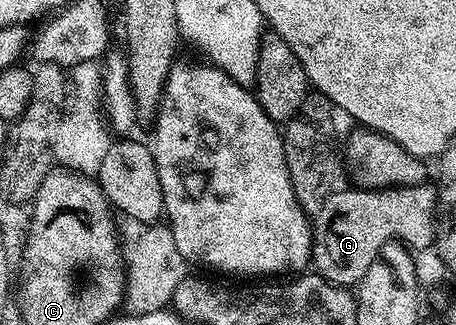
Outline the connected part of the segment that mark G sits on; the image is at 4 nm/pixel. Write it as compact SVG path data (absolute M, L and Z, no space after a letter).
M393 189L356 190L334 190L315 219L312 266L322 279L346 289L360 283L367 269L378 262L383 245L394 238L403 202L402 196Z

